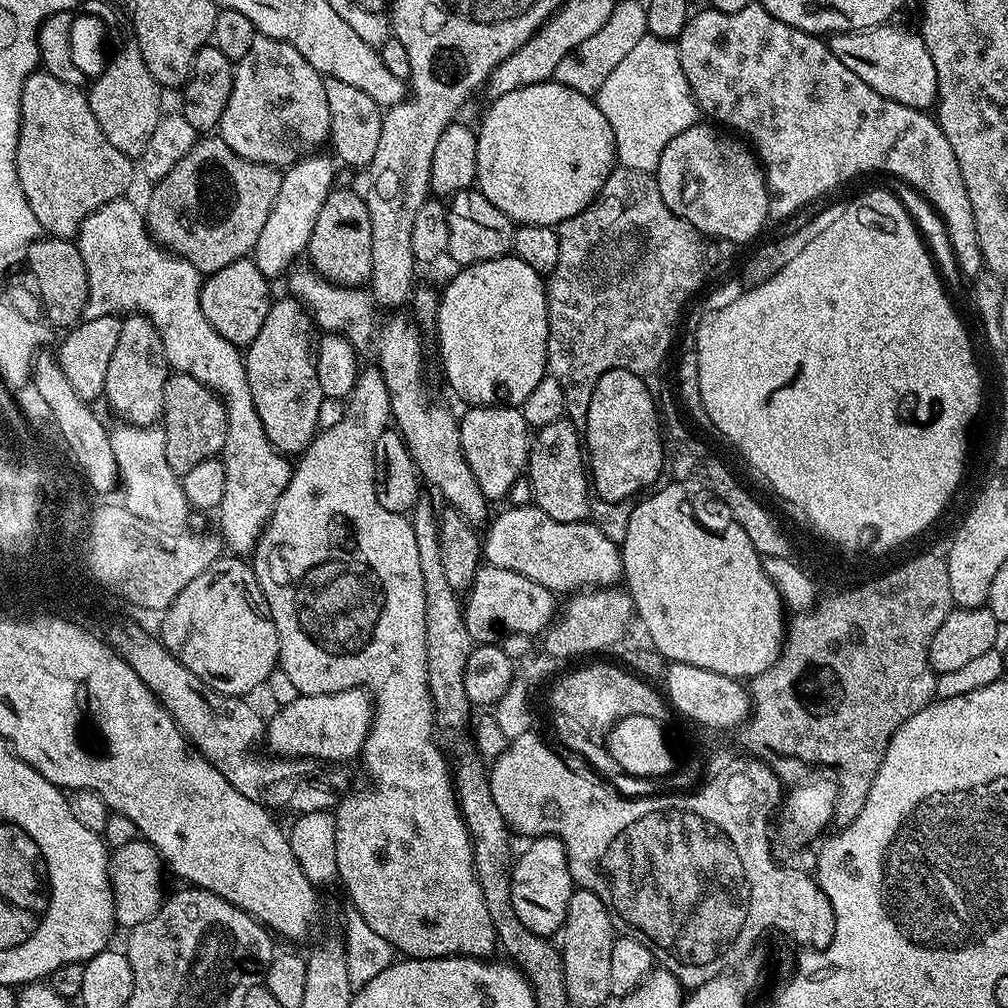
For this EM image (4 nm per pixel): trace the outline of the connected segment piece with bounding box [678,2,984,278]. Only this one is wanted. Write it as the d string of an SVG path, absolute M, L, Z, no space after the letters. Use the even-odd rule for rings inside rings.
M753 2L750 6L742 6L742 10L734 10L734 14L720 12L711 6L705 8L705 12L700 12L697 16L696 13L689 15L686 26L678 38L682 70L686 74L686 82L690 82L692 96L705 117L713 116L713 118L708 118L715 121L717 125L729 124L730 127L745 132L752 139L751 147L758 153L758 159L768 182L769 217L776 219L777 216L778 219L784 220L787 216L794 215L799 208L806 207L811 200L826 195L831 188L836 188L839 184L854 179L859 172L889 172L890 175L905 180L940 215L940 220L944 223L945 230L948 231L948 244L952 247L952 256L956 259L961 274L969 276L969 278L979 276L984 268L984 259L982 250L978 246L978 226L974 226L974 209L970 207L970 194L966 194L966 182L962 182L962 170L958 170L958 158L954 158L954 150L950 150L950 142L946 142L946 134L942 134L939 124L927 111L902 106L902 102L894 102L890 98L878 94L878 90L870 90L870 86L866 86L866 82L862 82L862 78L858 78L858 74L854 74L854 70L842 66L842 62L838 62L838 58L834 58L834 54L821 37L798 30L794 26L786 26L786 22L774 18L774 14L767 12L758 2Z

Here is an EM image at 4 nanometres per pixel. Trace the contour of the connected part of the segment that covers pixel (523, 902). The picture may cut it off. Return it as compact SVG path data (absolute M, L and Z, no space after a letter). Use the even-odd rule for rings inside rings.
M541 836L512 865L510 902L514 902L514 914L536 936L552 938L564 927L566 910L574 891L572 875L568 869L568 855L564 844L555 836Z

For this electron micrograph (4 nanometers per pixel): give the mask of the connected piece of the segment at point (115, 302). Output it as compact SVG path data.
M121 198L94 210L83 222L78 233L78 243L82 262L88 271L88 311L89 317L108 313L130 314L135 309L151 321L162 338L164 357L175 372L186 374L212 389L224 401L228 429L222 459L226 470L226 491L218 509L220 515L219 535L232 554L250 554L256 549L258 538L268 524L270 514L292 477L293 461L271 442L262 429L261 419L254 409L253 395L250 394L249 380L246 378L243 353L239 347L226 341L206 321L202 314L200 294L204 281L203 273L185 259L175 257L159 247L148 230L146 216L128 201Z

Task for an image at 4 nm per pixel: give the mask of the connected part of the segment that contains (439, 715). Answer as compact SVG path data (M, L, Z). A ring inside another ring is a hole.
M425 502L417 503L410 513L414 538L418 542L418 562L422 566L422 586L426 590L426 658L428 659L428 689L436 711L436 727L460 732L469 727L474 705L466 698L466 658L470 658L474 641L466 630L461 597L450 586L446 570L442 570L442 554L438 550L437 509Z

